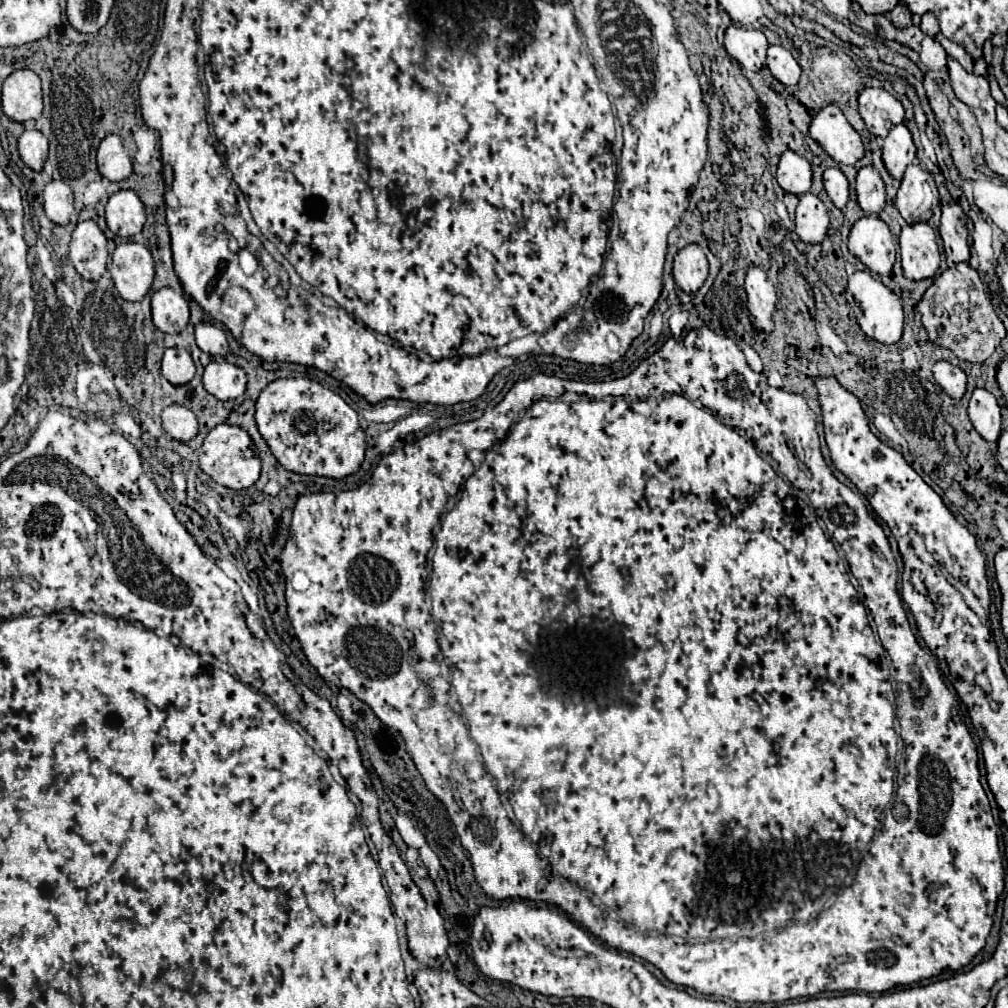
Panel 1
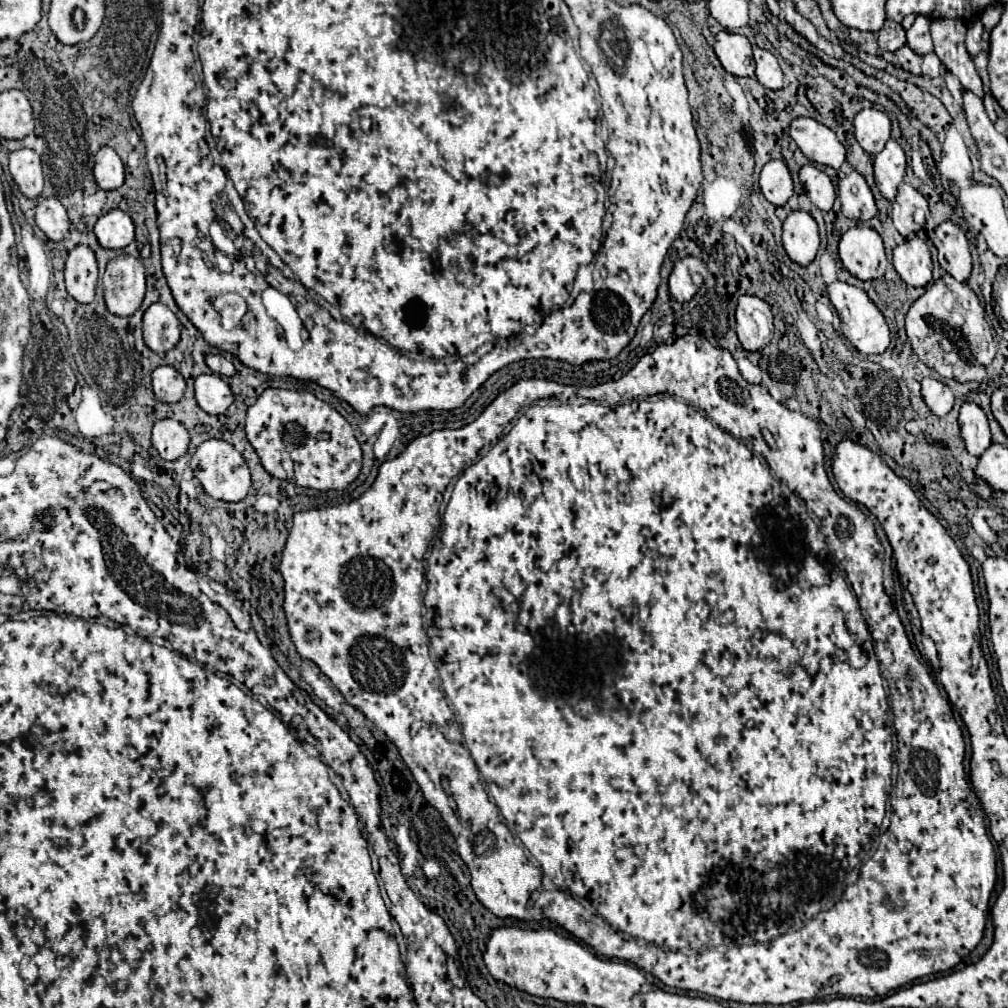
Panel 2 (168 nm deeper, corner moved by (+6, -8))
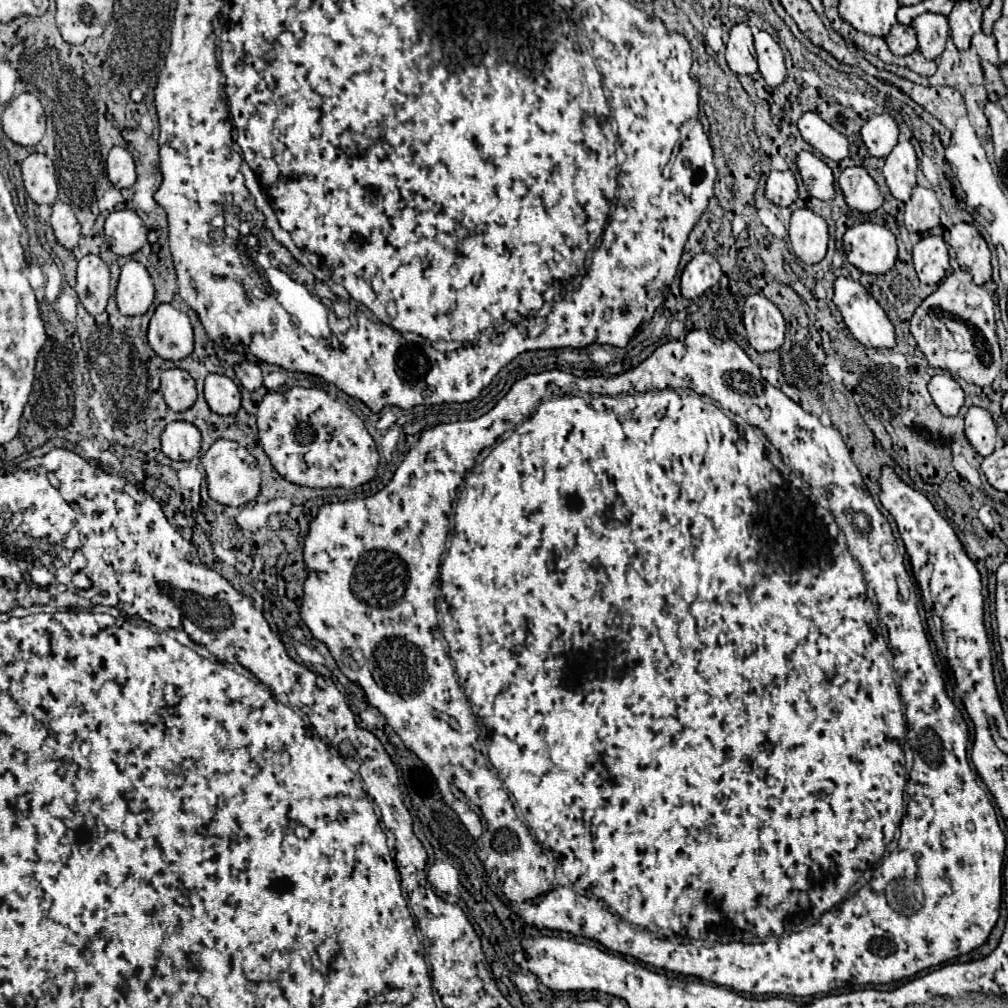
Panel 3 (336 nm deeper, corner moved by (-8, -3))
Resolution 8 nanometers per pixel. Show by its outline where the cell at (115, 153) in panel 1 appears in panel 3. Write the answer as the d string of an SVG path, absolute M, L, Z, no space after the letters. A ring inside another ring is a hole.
M111 148L107 158L107 178L119 190L131 188L135 184L135 162L125 148Z

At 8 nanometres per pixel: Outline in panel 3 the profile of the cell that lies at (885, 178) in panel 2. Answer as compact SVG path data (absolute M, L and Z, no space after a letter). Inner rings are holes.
M901 138L899 144L891 150L891 154L885 158L883 176L891 194L897 200L907 202L911 198L917 176L917 156L907 138Z

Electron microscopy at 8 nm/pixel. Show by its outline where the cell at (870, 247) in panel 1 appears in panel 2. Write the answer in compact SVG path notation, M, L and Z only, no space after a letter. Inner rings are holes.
M869 225L851 227L839 241L843 267L857 279L869 281L885 275L887 257L881 235Z

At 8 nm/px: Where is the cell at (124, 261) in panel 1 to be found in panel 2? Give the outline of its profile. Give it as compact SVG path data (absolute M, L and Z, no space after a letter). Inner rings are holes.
M117 255L107 263L103 275L105 303L111 313L133 315L145 297L145 269L137 257Z

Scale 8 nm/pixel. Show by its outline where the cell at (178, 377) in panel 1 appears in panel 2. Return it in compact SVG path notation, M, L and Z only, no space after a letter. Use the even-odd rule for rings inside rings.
M171 365L157 367L153 371L153 391L155 397L163 403L177 403L185 393L185 379Z

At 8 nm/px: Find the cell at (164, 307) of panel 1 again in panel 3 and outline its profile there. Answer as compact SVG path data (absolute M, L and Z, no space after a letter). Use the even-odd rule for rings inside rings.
M159 304L147 330L149 346L163 360L183 360L193 352L193 328L189 316L171 304Z

